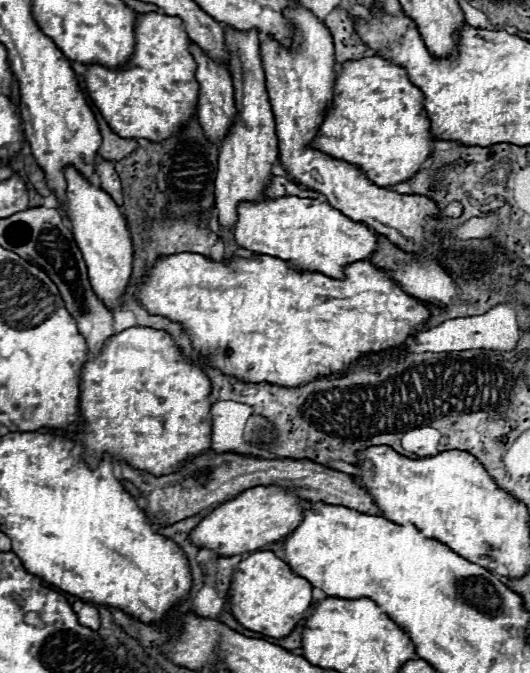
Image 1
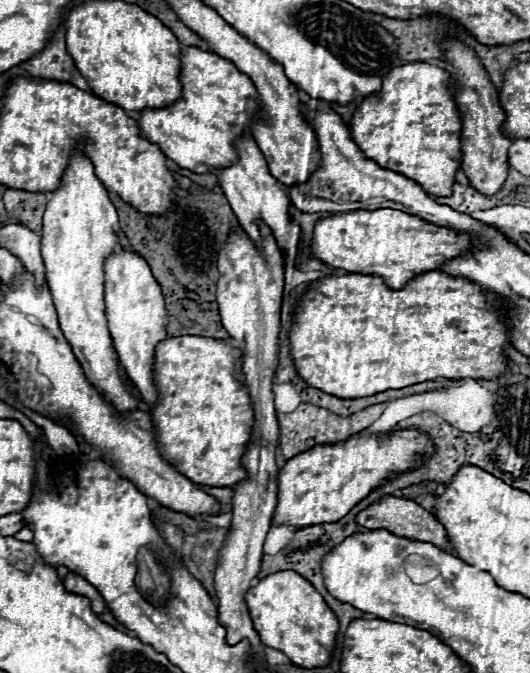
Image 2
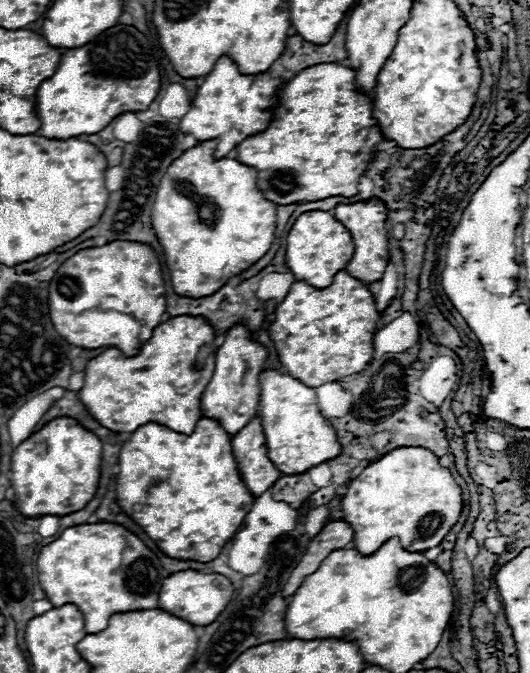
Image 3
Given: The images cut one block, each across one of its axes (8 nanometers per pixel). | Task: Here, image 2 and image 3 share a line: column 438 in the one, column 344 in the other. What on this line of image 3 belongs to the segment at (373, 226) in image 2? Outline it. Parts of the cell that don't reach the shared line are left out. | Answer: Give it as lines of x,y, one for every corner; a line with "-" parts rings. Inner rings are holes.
312,210
302,214
288,234
286,246
286,260
288,268
296,280
304,280
314,288
326,288
332,284
332,278
344,270
354,254
354,242
348,232
330,212

